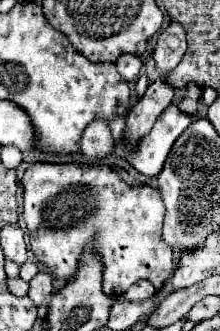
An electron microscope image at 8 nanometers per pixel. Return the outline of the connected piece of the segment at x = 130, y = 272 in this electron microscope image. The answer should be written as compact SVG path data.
M34 163L22 175L24 187L24 219L30 233L32 251L54 279L72 281L78 273L80 257L86 247L98 253L102 263L104 277L104 295L110 299L118 299L124 295L130 285L138 279L148 279L156 289L164 285L164 281L172 275L172 249L162 239L162 221L164 221L164 203L160 193L150 185L132 187L126 185L118 171L110 165L80 165L80 163Z

